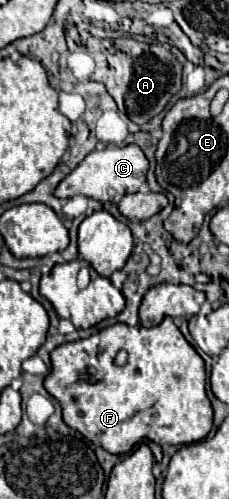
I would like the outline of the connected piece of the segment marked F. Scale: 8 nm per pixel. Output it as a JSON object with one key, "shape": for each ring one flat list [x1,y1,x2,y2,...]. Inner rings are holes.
{"shape":[[165,317,159,325,147,329,147,327,129,327,129,325,121,325,121,323,115,323,111,327,105,327,101,329,99,333,87,337,87,339,79,339,79,341,73,341,73,343,63,343,59,347,55,347,51,351,51,371,49,375,45,377,43,381,47,393,51,397,55,397,55,401,61,405,61,411,63,411,63,421,79,431,85,439,89,441,99,441,101,447,109,453,115,453,115,455,121,455,121,453,129,453,137,443,141,441,153,441,157,445,187,445,187,443,197,443,201,439,205,439,205,435,211,431,211,425,213,425,213,409,211,409,211,403,207,399,207,393,205,393,205,363,203,359,199,357,199,353,187,343,187,339,181,335,181,331,177,329,177,325,173,323,171,317],[125,349,127,351,127,363,125,365,117,365,115,363,115,357,117,353]]}

